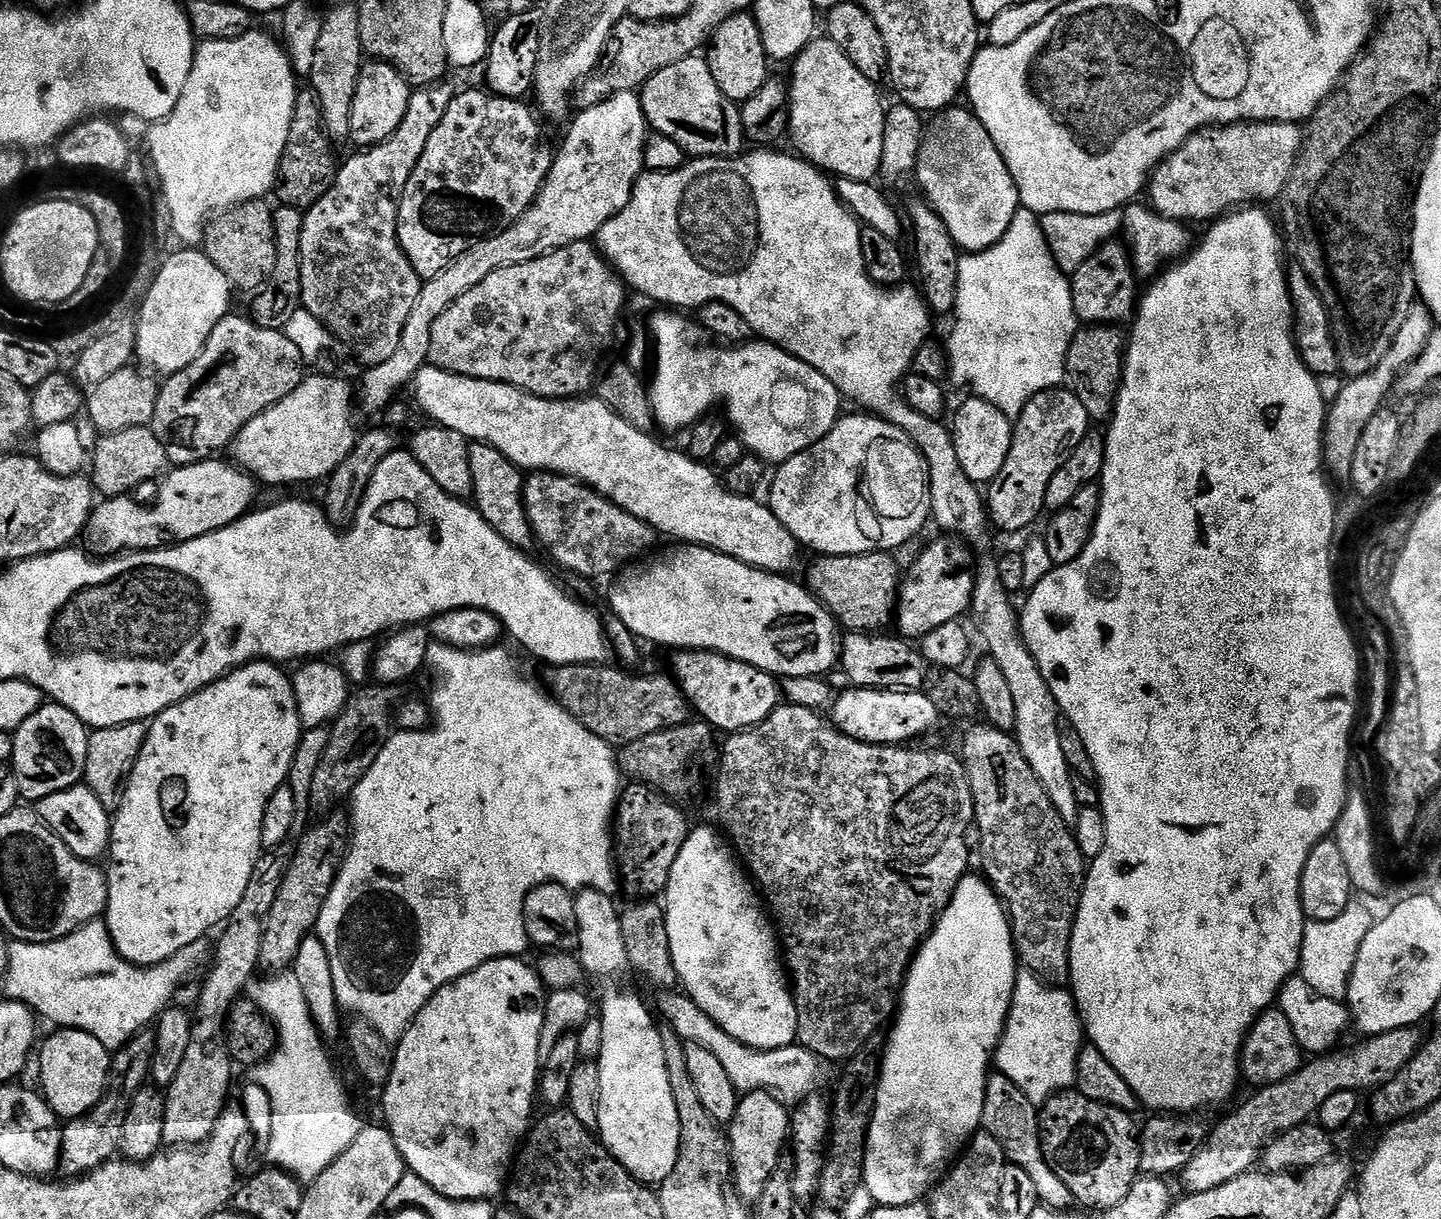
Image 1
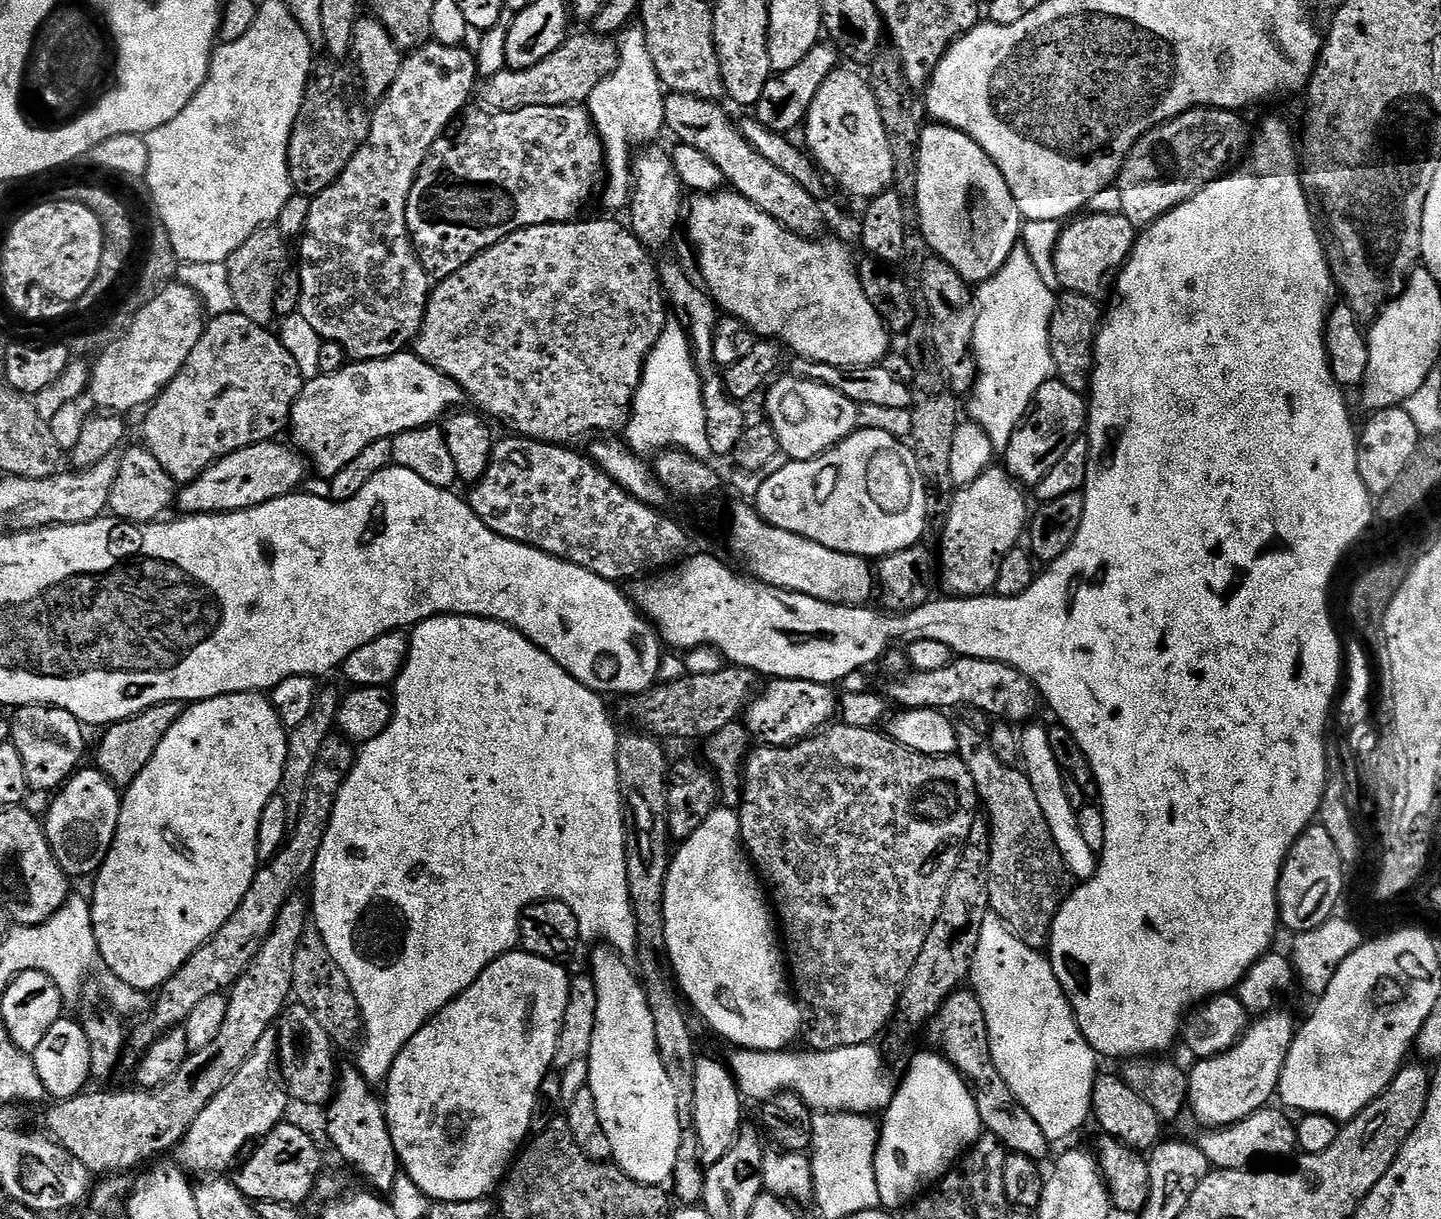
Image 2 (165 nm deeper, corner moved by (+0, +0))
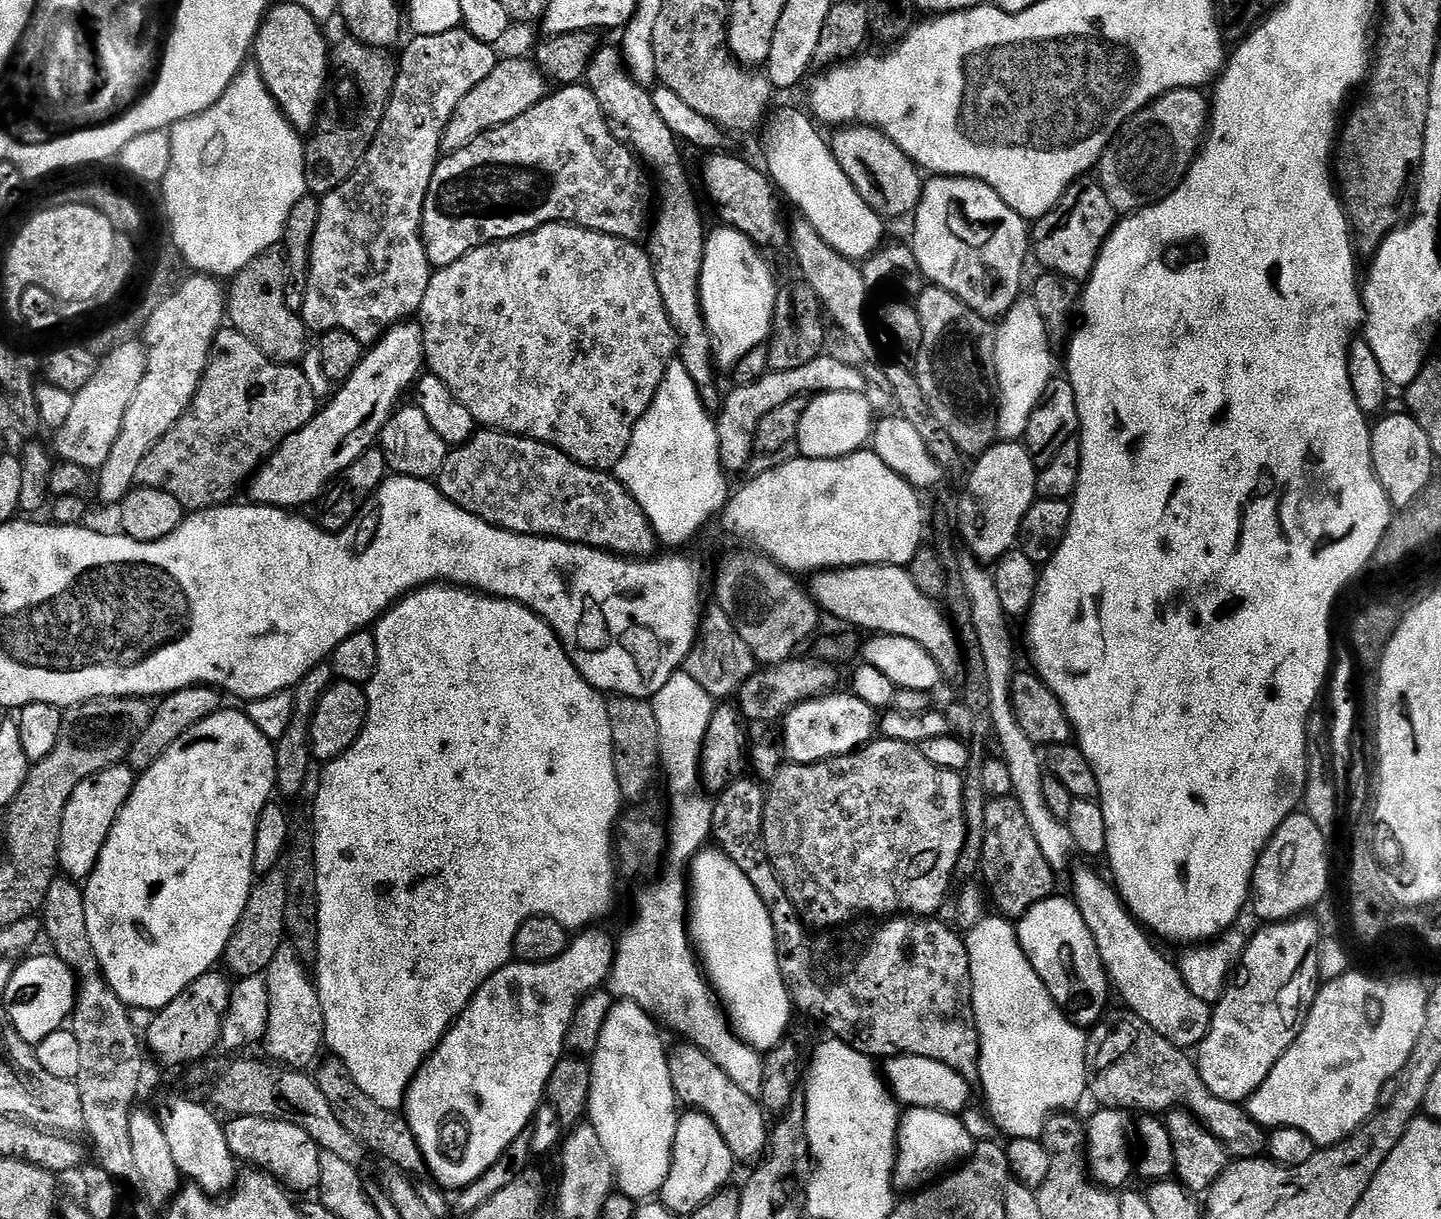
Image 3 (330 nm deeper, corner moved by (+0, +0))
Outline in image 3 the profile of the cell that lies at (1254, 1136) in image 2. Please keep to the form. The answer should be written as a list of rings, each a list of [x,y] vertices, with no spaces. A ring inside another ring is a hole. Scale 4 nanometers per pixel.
[[[1127,1010],[1113,1011],[1105,1015],[1100,1023],[1091,1029],[1088,1036],[1088,1078],[1090,1096],[1097,1100],[1097,1105],[1106,1108],[1127,1110],[1132,1114],[1167,1114],[1173,1110],[1187,1110],[1204,1125],[1214,1138],[1222,1142],[1222,1146],[1232,1158],[1256,1158],[1265,1151],[1266,1132],[1257,1124],[1240,1104],[1231,1104],[1214,1094],[1202,1082],[1196,1069],[1196,1061],[1185,1049],[1174,1046],[1154,1026],[1146,1026],[1142,1018]]]

